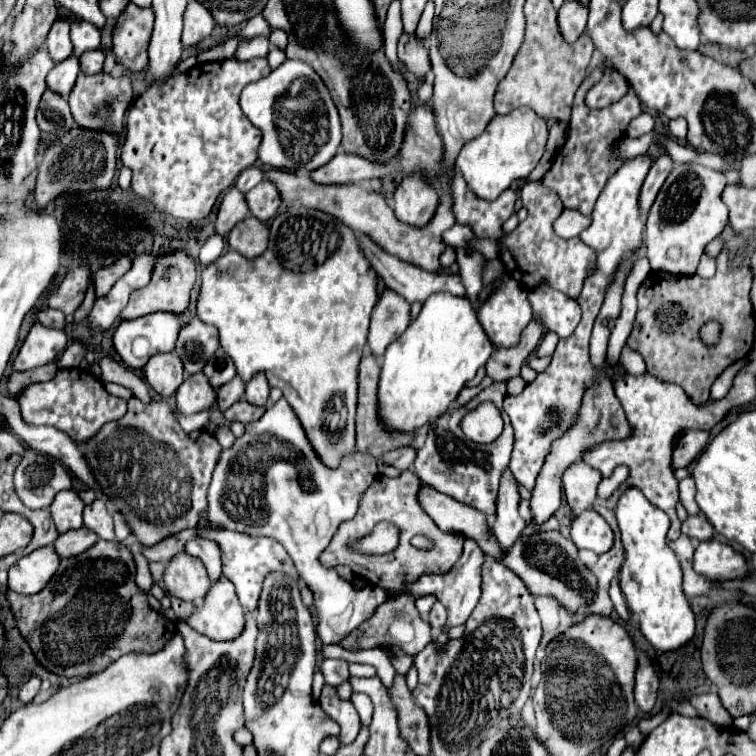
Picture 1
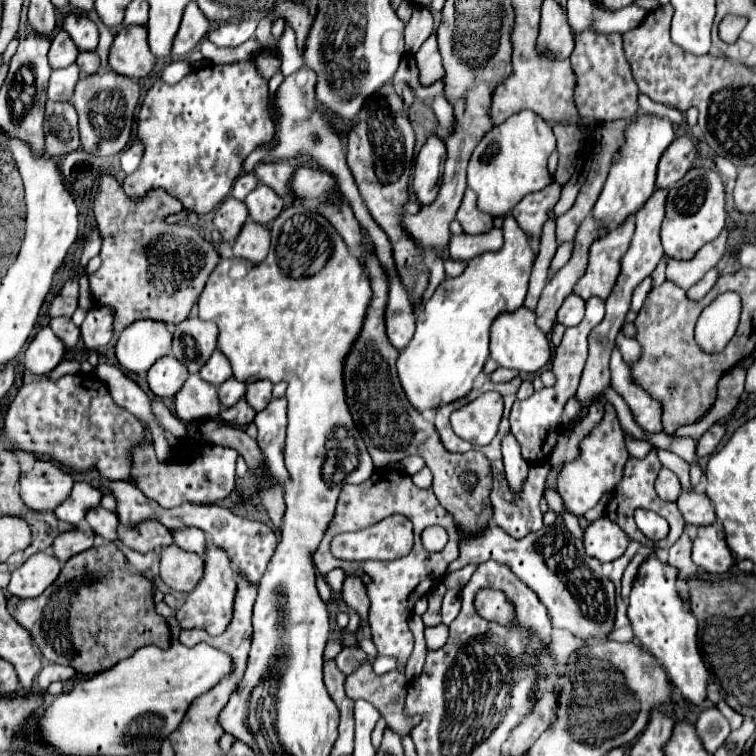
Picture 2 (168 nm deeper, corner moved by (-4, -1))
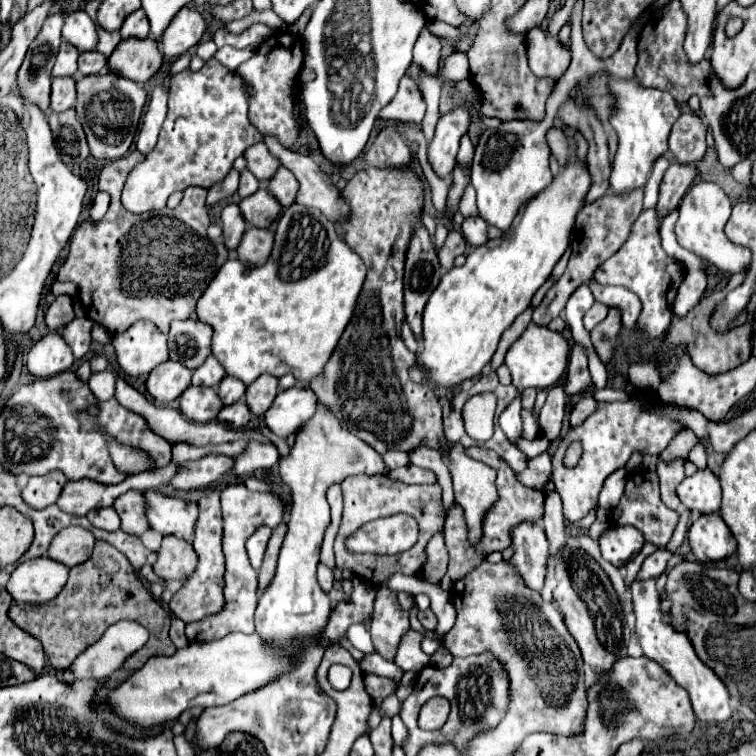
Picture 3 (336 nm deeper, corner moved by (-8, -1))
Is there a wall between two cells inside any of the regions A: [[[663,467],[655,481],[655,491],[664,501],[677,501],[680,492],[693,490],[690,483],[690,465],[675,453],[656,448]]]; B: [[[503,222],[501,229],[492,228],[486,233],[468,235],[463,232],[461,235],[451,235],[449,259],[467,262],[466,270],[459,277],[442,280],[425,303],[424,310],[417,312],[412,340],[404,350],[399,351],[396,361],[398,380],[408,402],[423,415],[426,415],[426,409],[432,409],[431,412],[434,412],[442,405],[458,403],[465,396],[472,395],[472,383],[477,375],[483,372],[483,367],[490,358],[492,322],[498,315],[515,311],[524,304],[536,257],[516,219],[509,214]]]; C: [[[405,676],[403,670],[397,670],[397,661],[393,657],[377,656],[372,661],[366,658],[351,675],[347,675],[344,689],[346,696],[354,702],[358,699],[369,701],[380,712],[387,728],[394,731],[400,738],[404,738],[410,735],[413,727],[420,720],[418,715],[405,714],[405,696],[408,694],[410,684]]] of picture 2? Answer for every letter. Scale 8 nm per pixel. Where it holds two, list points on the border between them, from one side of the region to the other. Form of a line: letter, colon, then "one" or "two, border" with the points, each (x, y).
A: two, border (664, 468), (668, 468), (677, 477), (679, 487), (682, 490)
B: two, border (501, 229), (503, 245), (499, 249), (476, 255), (467, 262)
C: two, border (372, 661), (370, 664), (371, 669), (378, 675), (396, 670)

